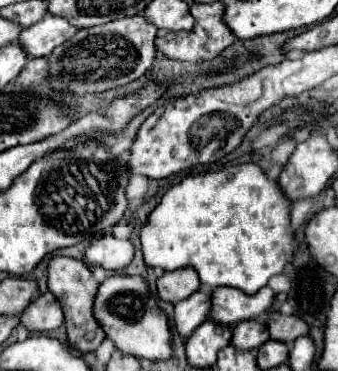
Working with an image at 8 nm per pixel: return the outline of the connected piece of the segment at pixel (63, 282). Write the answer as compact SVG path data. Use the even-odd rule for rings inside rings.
M52 257L48 263L48 289L54 293L56 299L60 299L60 305L64 311L64 323L66 323L66 337L68 337L70 347L84 353L96 351L96 347L104 341L106 335L92 315L92 303L98 291L98 283L92 277L90 267L70 257ZM80 329L82 329L82 335L80 335Z

